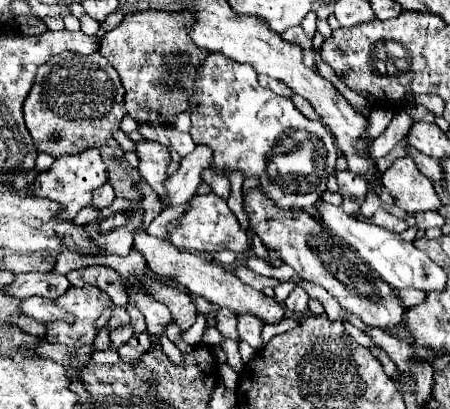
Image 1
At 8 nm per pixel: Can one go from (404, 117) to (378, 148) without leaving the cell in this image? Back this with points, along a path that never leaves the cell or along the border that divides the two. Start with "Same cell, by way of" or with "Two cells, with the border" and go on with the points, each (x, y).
Same cell, by way of (380, 147)

